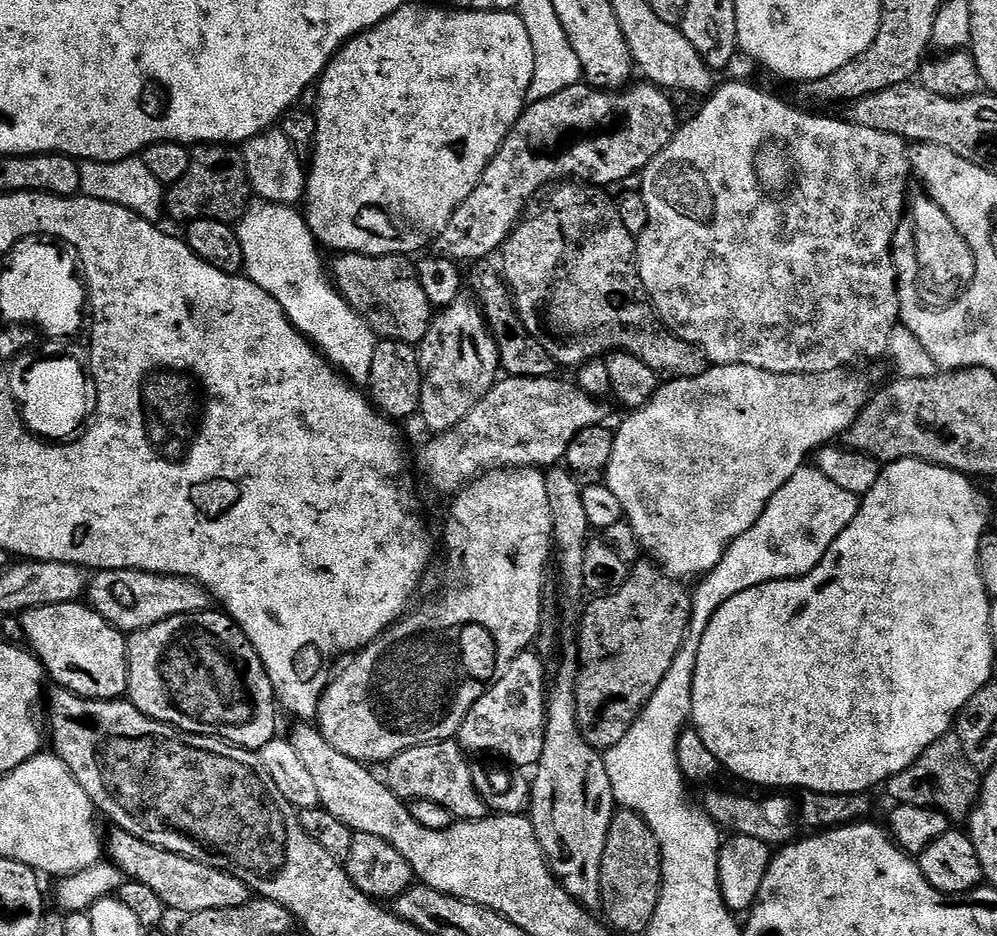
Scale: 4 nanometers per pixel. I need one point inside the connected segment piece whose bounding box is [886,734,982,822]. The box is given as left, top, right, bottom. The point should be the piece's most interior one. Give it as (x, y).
(942, 778)

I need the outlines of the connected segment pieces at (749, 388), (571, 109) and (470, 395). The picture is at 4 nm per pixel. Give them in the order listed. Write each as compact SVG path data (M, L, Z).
M718 364L710 366L698 378L682 378L661 383L659 390L646 402L646 406L629 411L628 417L614 432L614 450L610 454L610 466L606 477L606 485L621 503L621 510L626 520L632 523L632 532L636 540L649 552L656 567L665 576L681 582L688 582L691 576L703 578L722 562L722 554L733 544L766 510L770 498L794 478L800 468L805 467L804 460L820 451L821 448L839 441L848 428L856 421L858 414L868 403L870 387L868 380L860 370L841 370L838 372L823 372L822 374L778 374L770 370L758 370L745 364Z
M579 82L554 94L553 97L528 104L516 119L515 126L502 142L498 153L483 172L478 186L470 192L458 210L451 215L442 234L434 241L435 251L448 259L463 262L483 261L492 252L503 247L508 235L524 219L526 209L524 200L528 200L547 180L555 176L575 178L580 182L593 180L593 185L612 184L615 180L628 180L632 175L643 173L644 167L672 141L678 127L678 109L673 97L663 88L647 82L633 83L623 90L597 90L587 83Z
M472 298L455 300L448 308L441 308L433 315L430 330L418 345L418 355L420 372L424 375L418 416L424 419L432 434L458 426L491 390L501 371L494 338L488 332L480 305Z

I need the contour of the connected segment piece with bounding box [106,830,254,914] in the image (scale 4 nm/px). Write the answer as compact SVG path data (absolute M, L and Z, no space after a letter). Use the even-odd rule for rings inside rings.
M112 830L106 836L106 856L111 863L124 872L128 880L142 882L142 886L150 886L158 898L162 898L165 909L183 914L201 912L202 910L218 910L242 906L253 899L254 893L248 887L247 879L241 878L231 870L225 870L212 862L191 860L188 856L179 856L170 850L162 850L158 846L150 846L134 834L126 834Z

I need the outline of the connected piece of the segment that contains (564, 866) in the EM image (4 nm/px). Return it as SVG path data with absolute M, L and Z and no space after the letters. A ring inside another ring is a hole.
M553 466L544 472L546 491L550 498L550 514L552 515L552 538L554 541L554 564L560 567L560 592L564 595L564 641L559 641L560 665L556 668L556 677L551 677L550 687L546 692L546 723L544 725L544 749L539 764L535 765L531 783L530 819L534 826L534 834L548 860L548 866L556 876L556 881L574 897L583 908L596 910L600 902L600 871L602 870L602 854L606 850L606 834L610 830L610 822L618 811L614 798L614 790L610 786L610 778L606 775L603 755L586 742L580 733L580 723L576 721L576 680L580 676L580 645L578 629L582 615L580 592L585 591L582 578L582 558L586 558L586 546L590 539L590 525L582 504L582 485L567 467Z

